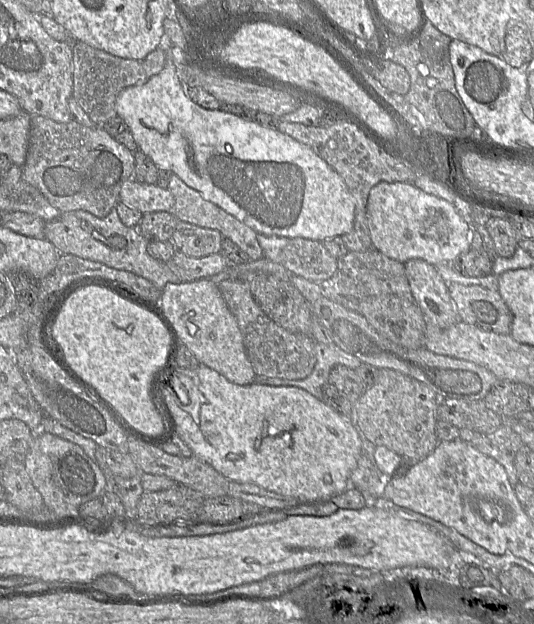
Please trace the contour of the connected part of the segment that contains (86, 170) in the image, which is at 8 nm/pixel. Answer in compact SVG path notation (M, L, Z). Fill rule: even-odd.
M43 116L31 118L22 180L40 191L62 213L84 210L105 218L119 202L121 186L132 179L134 168L134 153L100 126L85 127L73 119L58 123Z

